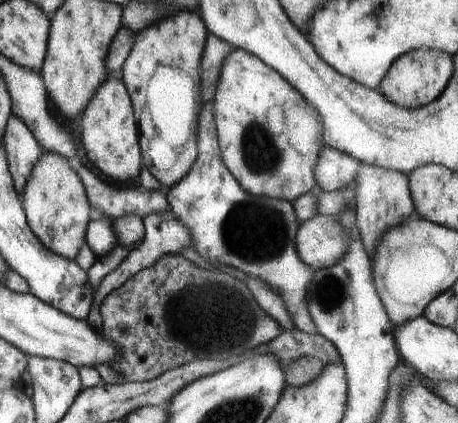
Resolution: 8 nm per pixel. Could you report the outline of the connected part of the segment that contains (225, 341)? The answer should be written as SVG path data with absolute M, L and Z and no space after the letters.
M180 253L164 254L154 266L130 276L120 288L115 288L101 300L99 310L102 316L102 336L114 340L122 350L120 359L110 362L112 370L118 372L122 383L154 380L170 368L192 362L194 356L196 360L226 360L240 356L260 344L274 340L285 331L258 304L254 293L242 280L224 272L204 270L186 260Z

